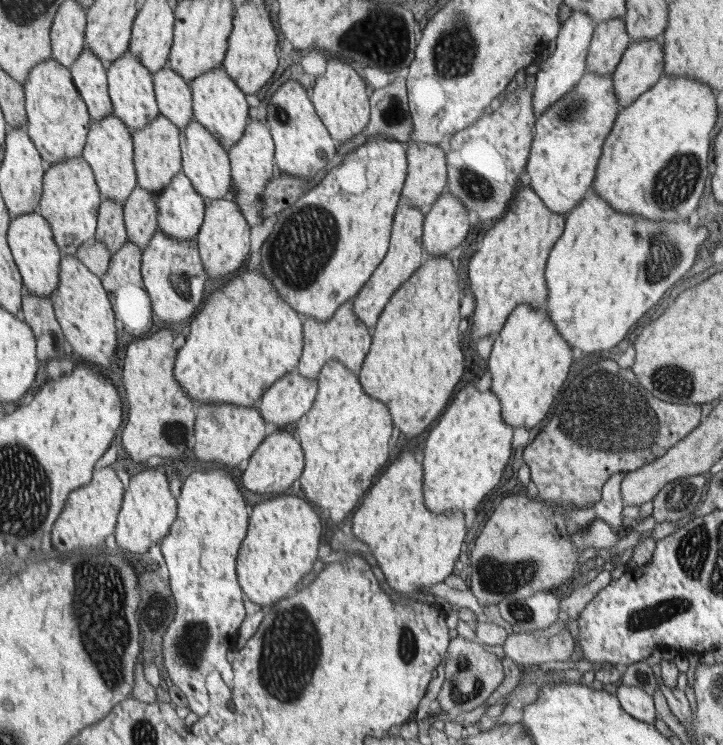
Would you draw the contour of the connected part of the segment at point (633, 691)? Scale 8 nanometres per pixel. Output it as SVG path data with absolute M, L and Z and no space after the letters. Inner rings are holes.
M619 683L616 694L620 704L627 710L630 716L646 723L654 724L658 712L656 712L654 706L653 696L650 696L650 694L647 694L640 688L624 686Z

